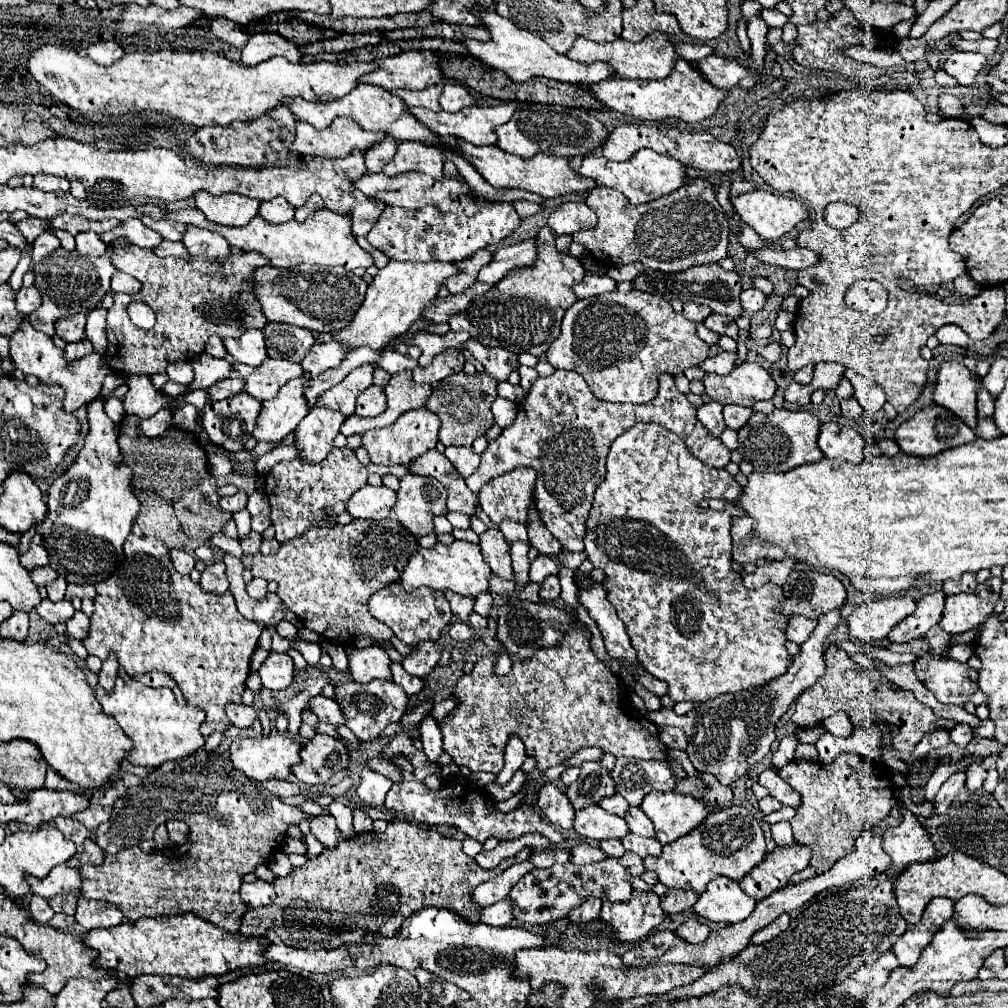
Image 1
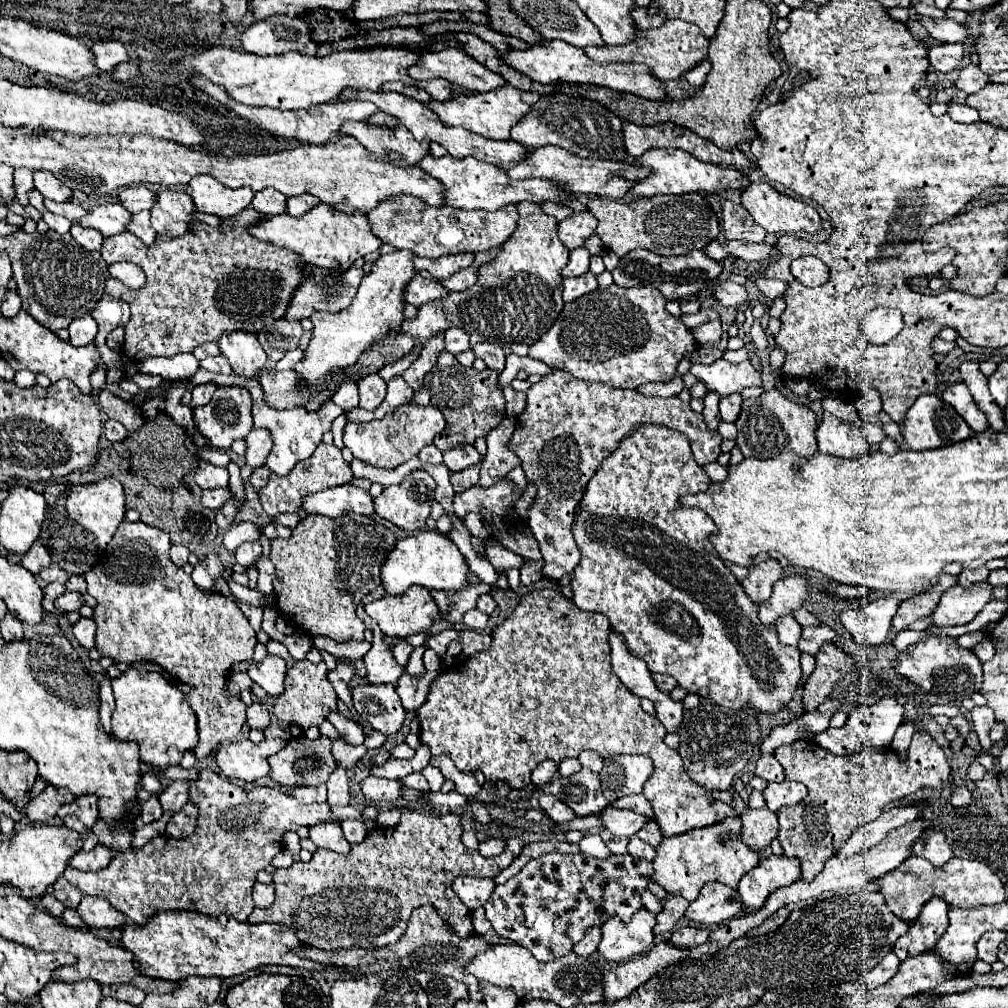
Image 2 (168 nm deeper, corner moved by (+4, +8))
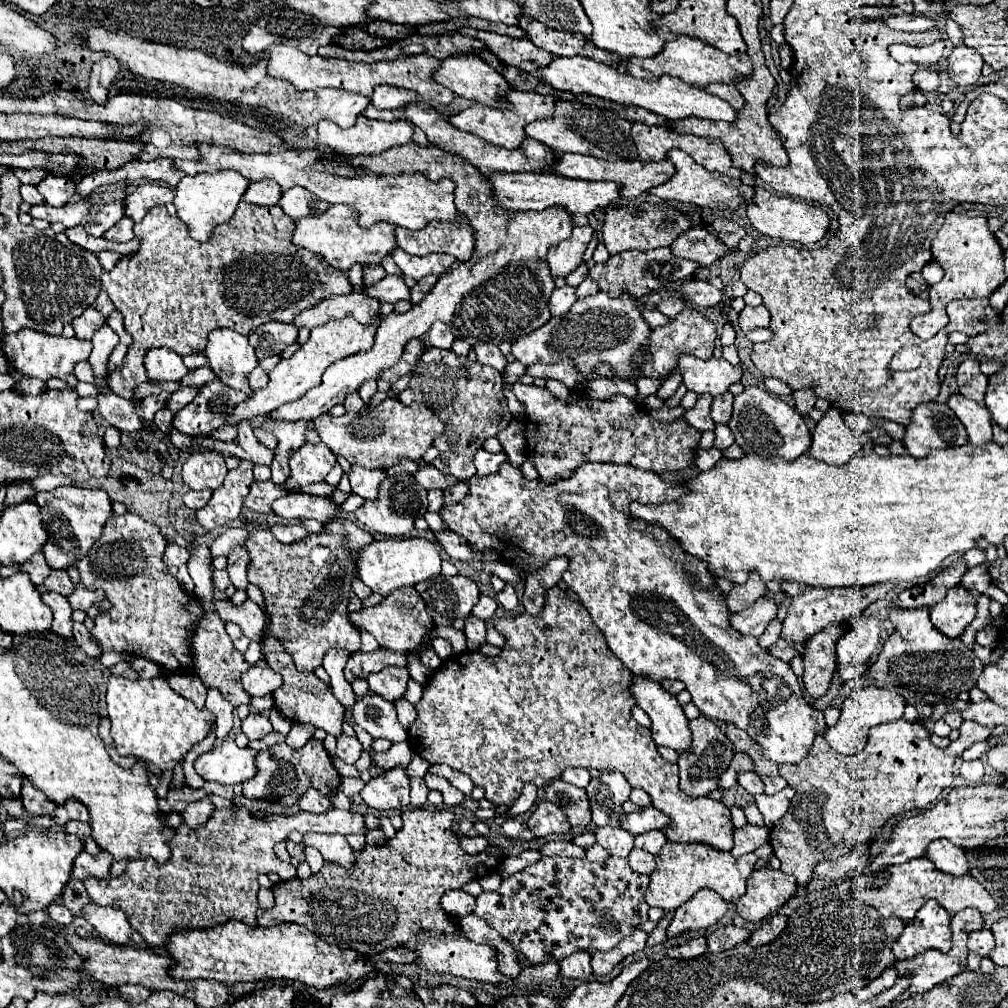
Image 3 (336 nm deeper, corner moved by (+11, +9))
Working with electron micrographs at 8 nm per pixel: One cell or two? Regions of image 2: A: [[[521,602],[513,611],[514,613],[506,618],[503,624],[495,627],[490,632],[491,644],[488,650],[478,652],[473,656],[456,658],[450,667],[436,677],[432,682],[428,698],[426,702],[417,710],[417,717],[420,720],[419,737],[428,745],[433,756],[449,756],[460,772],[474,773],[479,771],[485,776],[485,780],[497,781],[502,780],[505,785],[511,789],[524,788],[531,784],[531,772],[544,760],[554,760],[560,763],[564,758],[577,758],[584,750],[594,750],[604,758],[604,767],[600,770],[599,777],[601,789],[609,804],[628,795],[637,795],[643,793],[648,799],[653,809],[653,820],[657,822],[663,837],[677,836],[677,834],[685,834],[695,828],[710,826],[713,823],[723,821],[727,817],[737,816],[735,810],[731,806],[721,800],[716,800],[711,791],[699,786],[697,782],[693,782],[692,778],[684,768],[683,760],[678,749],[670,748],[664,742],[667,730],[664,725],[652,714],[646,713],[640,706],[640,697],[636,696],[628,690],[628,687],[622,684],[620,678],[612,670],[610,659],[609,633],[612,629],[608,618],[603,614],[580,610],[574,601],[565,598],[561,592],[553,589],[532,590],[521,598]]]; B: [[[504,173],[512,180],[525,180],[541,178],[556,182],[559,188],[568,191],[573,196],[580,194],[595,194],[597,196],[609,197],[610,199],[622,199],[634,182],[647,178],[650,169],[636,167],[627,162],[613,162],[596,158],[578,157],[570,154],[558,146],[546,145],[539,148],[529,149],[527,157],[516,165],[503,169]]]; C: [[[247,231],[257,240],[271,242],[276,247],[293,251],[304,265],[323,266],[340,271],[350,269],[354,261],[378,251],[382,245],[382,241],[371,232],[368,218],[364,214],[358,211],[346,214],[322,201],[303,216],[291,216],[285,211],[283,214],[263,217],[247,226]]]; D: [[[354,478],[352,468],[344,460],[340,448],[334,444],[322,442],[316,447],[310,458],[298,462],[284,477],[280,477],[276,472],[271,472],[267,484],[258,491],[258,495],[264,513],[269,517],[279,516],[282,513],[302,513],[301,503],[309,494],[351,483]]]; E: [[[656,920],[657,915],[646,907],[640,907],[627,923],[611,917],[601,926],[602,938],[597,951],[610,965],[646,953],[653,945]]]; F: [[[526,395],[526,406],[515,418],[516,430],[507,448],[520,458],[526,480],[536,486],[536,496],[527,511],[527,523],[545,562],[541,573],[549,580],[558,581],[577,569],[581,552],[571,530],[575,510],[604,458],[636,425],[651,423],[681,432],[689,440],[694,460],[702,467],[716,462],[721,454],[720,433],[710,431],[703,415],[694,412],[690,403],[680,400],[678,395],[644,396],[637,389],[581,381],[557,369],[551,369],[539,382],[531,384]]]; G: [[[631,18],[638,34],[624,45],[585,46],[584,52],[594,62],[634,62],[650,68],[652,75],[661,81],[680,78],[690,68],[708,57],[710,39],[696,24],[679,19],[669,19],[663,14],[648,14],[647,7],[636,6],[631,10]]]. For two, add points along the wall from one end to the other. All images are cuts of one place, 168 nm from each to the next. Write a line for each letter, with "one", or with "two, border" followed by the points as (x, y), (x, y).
A: two, border (604, 759), (615, 753), (645, 754), (651, 760), (653, 770), (642, 786), (643, 792)
B: one
C: one
D: one
E: one
F: one
G: two, border (669, 19), (666, 19), (657, 27), (643, 29), (638, 32)

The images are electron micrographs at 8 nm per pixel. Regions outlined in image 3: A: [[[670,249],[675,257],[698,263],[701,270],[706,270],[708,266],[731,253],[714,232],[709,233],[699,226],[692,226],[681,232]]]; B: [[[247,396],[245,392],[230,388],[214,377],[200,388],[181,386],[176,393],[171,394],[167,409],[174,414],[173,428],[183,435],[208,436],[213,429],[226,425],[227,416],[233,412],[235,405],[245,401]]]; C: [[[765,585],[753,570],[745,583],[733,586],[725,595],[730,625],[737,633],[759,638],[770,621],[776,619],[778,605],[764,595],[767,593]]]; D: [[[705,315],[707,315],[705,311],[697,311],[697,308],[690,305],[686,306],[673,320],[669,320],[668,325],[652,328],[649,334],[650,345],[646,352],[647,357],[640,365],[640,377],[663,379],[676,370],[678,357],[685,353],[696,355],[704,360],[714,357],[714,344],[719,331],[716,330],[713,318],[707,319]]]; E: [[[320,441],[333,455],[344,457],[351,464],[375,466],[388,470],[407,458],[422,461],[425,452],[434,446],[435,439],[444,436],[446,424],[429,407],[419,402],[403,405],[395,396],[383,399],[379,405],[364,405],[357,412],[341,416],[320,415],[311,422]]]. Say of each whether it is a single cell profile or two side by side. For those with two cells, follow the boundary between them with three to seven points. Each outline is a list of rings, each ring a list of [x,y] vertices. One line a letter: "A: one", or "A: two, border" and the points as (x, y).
A: one
B: two, border (198, 388), (195, 396), (174, 414)
C: two, border (764, 595), (738, 612), (730, 614)
D: one
E: one

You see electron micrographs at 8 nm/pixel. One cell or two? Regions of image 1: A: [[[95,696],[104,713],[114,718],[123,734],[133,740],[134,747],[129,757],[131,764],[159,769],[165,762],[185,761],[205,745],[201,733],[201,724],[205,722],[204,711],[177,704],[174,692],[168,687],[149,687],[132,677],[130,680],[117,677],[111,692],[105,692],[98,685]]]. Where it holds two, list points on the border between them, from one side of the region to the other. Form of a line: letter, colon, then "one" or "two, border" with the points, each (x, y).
A: one

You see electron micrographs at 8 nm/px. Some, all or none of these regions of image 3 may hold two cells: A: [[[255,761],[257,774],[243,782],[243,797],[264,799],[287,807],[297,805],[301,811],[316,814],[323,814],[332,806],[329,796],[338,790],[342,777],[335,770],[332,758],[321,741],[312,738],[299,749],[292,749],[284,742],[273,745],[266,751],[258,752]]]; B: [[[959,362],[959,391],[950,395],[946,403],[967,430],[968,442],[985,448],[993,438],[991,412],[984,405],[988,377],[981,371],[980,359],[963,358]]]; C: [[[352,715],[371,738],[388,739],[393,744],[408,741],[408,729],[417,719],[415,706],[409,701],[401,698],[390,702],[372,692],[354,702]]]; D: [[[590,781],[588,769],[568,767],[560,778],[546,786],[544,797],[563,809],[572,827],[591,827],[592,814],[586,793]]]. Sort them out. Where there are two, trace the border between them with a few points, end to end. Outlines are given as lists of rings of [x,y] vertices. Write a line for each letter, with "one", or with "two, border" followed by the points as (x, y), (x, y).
A: two, border (328, 798), (312, 787), (298, 799), (297, 804)
B: two, border (958, 391), (960, 394), (973, 400), (983, 402)
C: two, border (394, 702), (393, 707), (398, 721), (407, 730)
D: two, border (559, 778), (572, 784), (585, 789)

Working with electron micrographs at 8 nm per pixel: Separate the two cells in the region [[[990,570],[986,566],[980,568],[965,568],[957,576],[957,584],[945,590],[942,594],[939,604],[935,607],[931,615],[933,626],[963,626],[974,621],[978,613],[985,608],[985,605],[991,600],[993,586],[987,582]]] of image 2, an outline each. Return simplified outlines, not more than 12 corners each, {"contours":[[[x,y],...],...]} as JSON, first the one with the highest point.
{"contours":[[[986,566],[965,568],[958,574],[957,583],[964,588],[987,581]],[[987,581],[945,590],[933,626],[963,626],[991,600]]]}

